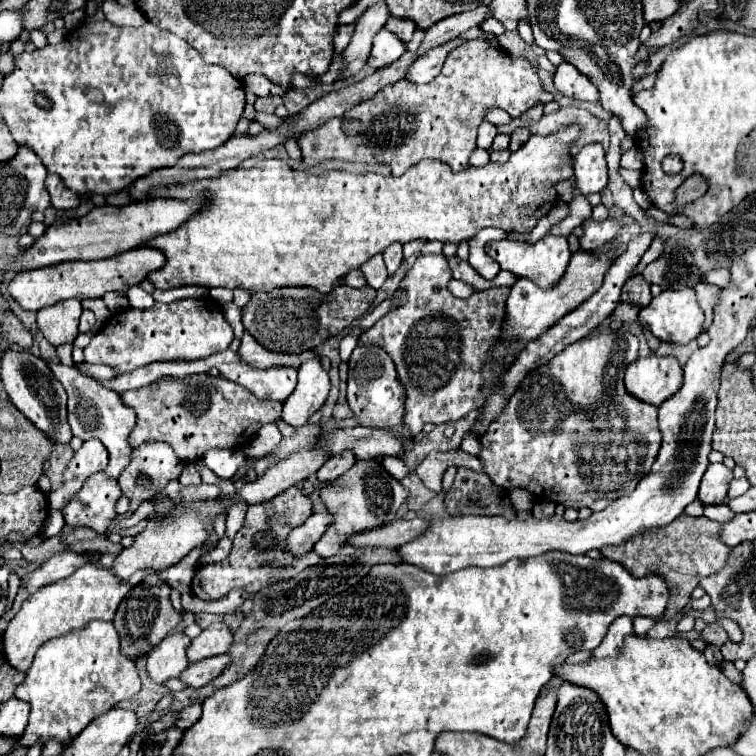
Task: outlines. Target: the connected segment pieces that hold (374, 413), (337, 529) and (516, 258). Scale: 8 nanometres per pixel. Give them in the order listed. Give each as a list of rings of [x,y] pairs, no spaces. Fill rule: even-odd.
[[[374,343],[358,345],[352,351],[348,367],[350,367],[348,405],[354,411],[358,423],[364,427],[384,427],[390,429],[394,435],[404,437],[406,433],[402,433],[402,415],[404,415],[406,391],[396,375],[390,355],[380,345]]]
[[[366,459],[366,461],[356,461],[342,477],[324,483],[320,487],[320,497],[326,509],[330,511],[330,515],[334,517],[334,523],[330,525],[326,535],[314,545],[314,551],[322,559],[326,559],[336,555],[336,551],[344,545],[344,539],[348,537],[348,533],[374,529],[394,521],[398,507],[408,497],[408,491],[400,485],[400,481],[392,479],[392,475],[386,473],[380,461]]]
[[[546,235],[546,237],[542,237],[536,243],[512,241],[512,239],[494,241],[494,259],[500,263],[500,267],[506,269],[506,271],[510,271],[510,273],[514,273],[518,279],[532,279],[540,287],[554,285],[560,279],[560,275],[564,275],[570,257],[572,257],[572,253],[568,249],[566,237]]]

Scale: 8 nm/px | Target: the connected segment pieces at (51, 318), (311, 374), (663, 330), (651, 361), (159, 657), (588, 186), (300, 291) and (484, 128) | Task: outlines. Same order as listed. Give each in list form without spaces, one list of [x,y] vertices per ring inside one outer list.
[[[78,299],[60,301],[56,305],[44,307],[38,311],[38,329],[54,345],[72,343],[78,337],[78,319],[82,305]]]
[[[320,357],[304,361],[298,367],[298,385],[294,389],[294,395],[284,401],[282,419],[292,427],[304,425],[308,417],[322,407],[328,397],[328,391],[330,379],[320,363]]]
[[[680,289],[680,291],[662,291],[658,297],[650,301],[648,307],[644,307],[638,315],[638,321],[652,331],[654,337],[668,343],[680,343],[686,345],[692,339],[696,339],[702,333],[704,325],[704,311],[698,305],[696,291],[694,289]]]
[[[650,353],[626,367],[624,383],[630,395],[658,407],[668,395],[680,389],[682,367],[676,357],[658,357]]]
[[[172,633],[164,637],[156,647],[146,653],[146,671],[156,683],[164,683],[170,677],[178,677],[188,667],[186,645],[190,637],[186,633]]]
[[[600,143],[584,145],[578,155],[572,157],[576,187],[582,195],[602,191],[608,181],[608,169],[604,159],[604,149]]]
[[[338,285],[330,293],[320,293],[312,287],[280,287],[268,293],[254,293],[248,305],[242,309],[242,323],[246,331],[266,349],[284,353],[310,351],[330,335],[338,335],[362,317],[372,305],[376,291],[366,287],[354,289]]]
[[[482,121],[482,125],[478,127],[478,147],[480,149],[490,149],[492,147],[492,141],[494,141],[494,137],[496,137],[496,127],[492,125],[492,123],[488,123],[488,121]]]

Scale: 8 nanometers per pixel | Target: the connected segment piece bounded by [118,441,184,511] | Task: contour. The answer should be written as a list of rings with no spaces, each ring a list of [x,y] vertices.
[[[162,441],[142,443],[140,447],[132,449],[130,463],[118,477],[118,485],[122,487],[122,493],[132,501],[130,511],[136,511],[138,505],[142,501],[146,501],[148,497],[158,495],[168,485],[170,479],[178,479],[182,469],[184,469],[184,463],[180,463],[180,459],[174,455],[174,451],[172,451],[172,447],[168,443],[162,443]]]

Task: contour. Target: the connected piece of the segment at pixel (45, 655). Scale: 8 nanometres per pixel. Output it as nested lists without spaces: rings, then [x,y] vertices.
[[[92,619],[80,629],[74,629],[70,633],[64,633],[62,637],[54,637],[54,639],[46,641],[36,651],[32,667],[26,673],[26,679],[16,687],[16,693],[14,693],[18,699],[24,699],[32,705],[26,731],[20,737],[20,745],[30,747],[38,739],[42,739],[42,741],[58,739],[58,741],[66,743],[72,737],[76,737],[92,719],[96,719],[104,711],[112,709],[118,701],[134,697],[138,691],[140,691],[140,679],[138,679],[134,661],[124,657],[114,625],[110,621]]]

